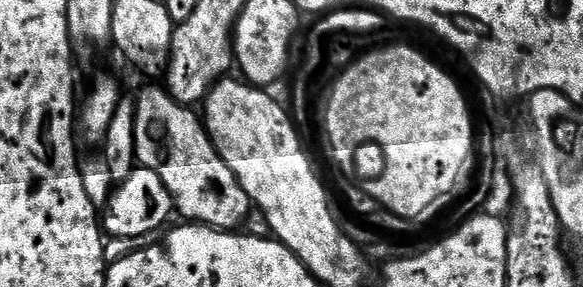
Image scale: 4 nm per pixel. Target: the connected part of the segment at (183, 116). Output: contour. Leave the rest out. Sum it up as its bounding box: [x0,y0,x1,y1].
[136,82,252,230]

